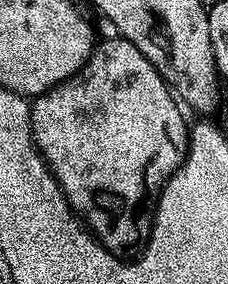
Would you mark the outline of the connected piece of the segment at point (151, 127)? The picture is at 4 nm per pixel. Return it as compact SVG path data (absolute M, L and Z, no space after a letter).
M111 36L105 42L97 41L92 48L92 54L86 60L86 64L77 74L70 76L66 81L59 82L54 88L50 88L44 94L36 95L31 103L32 108L32 139L36 142L36 148L40 155L44 157L44 162L48 169L56 177L56 183L60 185L60 190L66 196L66 200L71 204L72 210L79 216L85 227L91 230L96 241L112 251L113 254L123 255L123 250L132 250L148 241L148 234L152 230L152 216L157 198L168 182L168 177L174 173L179 166L184 165L184 157L188 154L188 136L190 133L189 123L184 123L185 111L178 105L177 99L168 88L159 72L130 44L130 40L119 36Z

